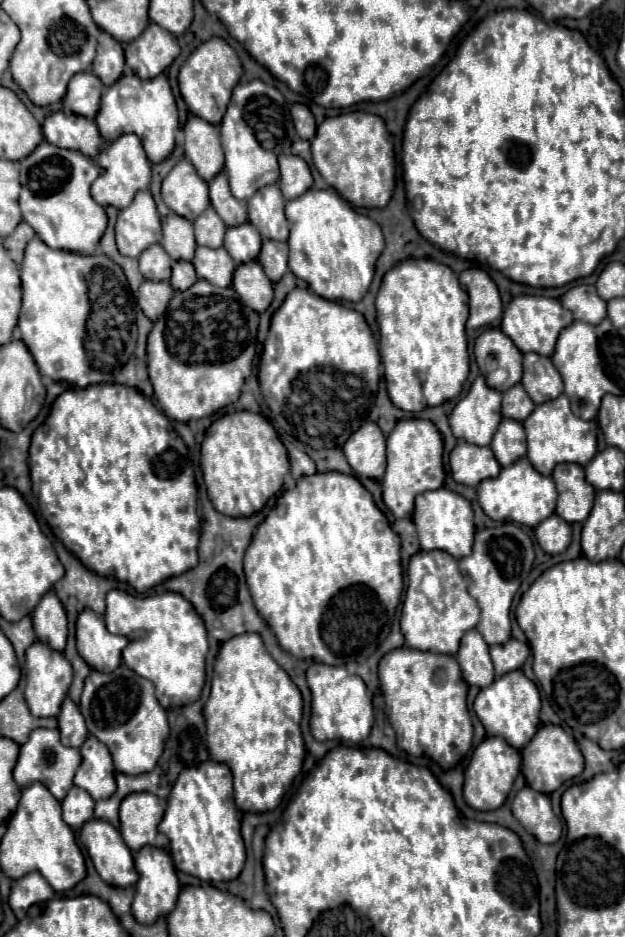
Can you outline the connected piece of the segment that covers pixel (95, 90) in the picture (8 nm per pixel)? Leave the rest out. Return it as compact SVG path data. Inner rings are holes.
M93 72L75 74L67 86L67 94L63 98L63 110L93 120L99 112L103 90L105 86Z

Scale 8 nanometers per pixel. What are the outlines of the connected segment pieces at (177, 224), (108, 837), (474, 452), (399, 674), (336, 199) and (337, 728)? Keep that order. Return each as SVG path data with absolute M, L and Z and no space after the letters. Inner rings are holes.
M169 212L163 220L163 238L161 246L173 260L191 260L195 254L195 236L193 236L193 224L175 214Z
M93 818L79 830L79 840L87 848L99 876L115 886L135 884L133 856L119 830L107 820Z
M459 442L449 454L449 466L455 482L477 486L479 480L495 476L499 472L499 462L495 460L491 448Z
M397 648L387 652L379 662L379 684L385 698L387 714L391 720L391 726L397 734L397 746L405 750L411 756L427 756L435 760L441 768L449 770L455 768L461 758L471 748L473 740L473 724L467 710L467 684L461 680L459 664L453 656L447 654L435 654L435 652L421 652L413 648Z
M309 188L285 204L291 220L289 270L307 282L309 290L327 300L359 302L365 298L375 274L375 264L385 248L381 226L369 216L357 214L335 190Z
M311 664L307 668L307 686L311 690L311 734L317 740L347 740L361 742L369 736L373 726L373 704L365 682L349 674L345 666Z

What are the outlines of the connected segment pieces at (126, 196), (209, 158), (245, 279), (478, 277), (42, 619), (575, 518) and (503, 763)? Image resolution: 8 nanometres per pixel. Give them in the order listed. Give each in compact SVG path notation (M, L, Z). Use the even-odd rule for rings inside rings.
M121 134L117 140L111 140L105 148L99 150L97 164L103 168L103 174L93 182L91 196L101 206L127 208L133 196L139 190L147 190L151 182L151 162L143 150L141 140L135 134Z
M189 116L183 128L185 134L185 158L195 166L203 180L223 170L223 148L219 140L219 128L197 116Z
M253 260L239 264L233 272L233 288L239 292L243 304L255 312L265 312L273 300L273 284L265 276L263 266Z
M481 268L463 270L459 274L459 284L469 294L469 318L467 318L469 330L489 326L501 318L503 306L499 290L485 270Z
M49 590L39 600L31 618L33 618L33 630L37 638L61 652L67 642L67 616L63 604L59 602L53 590Z
M571 462L557 464L551 478L555 480L559 492L555 512L563 516L563 520L567 520L569 524L583 522L589 516L595 498L595 488L587 484L583 476L583 466Z
M487 736L471 756L471 762L465 770L465 784L463 784L463 798L475 810L495 810L499 808L507 794L513 788L513 782L521 768L521 752L507 744L499 736Z

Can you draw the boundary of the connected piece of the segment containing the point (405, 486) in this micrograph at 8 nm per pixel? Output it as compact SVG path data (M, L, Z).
M401 420L387 436L387 470L381 480L383 502L395 518L413 514L413 500L419 492L437 490L443 486L443 440L439 430L429 420Z

